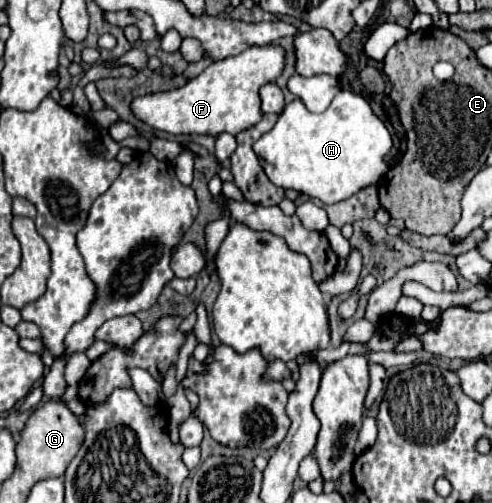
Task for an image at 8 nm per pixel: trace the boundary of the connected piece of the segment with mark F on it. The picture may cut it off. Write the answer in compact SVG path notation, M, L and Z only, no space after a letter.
M253 45L235 57L211 63L199 77L187 81L183 87L165 93L137 97L131 103L133 113L147 125L173 133L173 135L237 135L263 117L259 89L273 83L285 67L287 51L281 45Z

